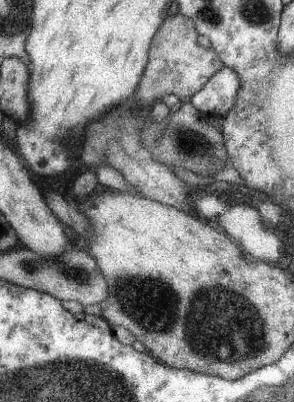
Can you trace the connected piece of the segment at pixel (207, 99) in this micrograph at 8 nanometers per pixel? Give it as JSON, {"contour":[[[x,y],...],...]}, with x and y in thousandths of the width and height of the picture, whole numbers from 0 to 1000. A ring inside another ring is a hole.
{"contour":[[[762,167],[741,174],[694,209],[694,219],[639,251],[701,291],[759,296],[796,269],[816,214],[823,214],[816,189],[779,167]]]}

